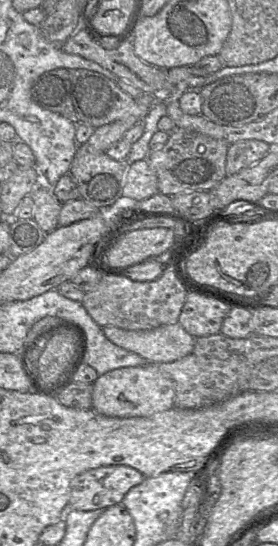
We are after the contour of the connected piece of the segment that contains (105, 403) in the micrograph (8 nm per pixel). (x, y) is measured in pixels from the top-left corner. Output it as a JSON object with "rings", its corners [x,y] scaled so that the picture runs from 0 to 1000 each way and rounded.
{"rings":[[[540,667],[399,678],[331,703],[331,749],[388,764],[532,764],[626,745],[626,729],[626,698]]]}

